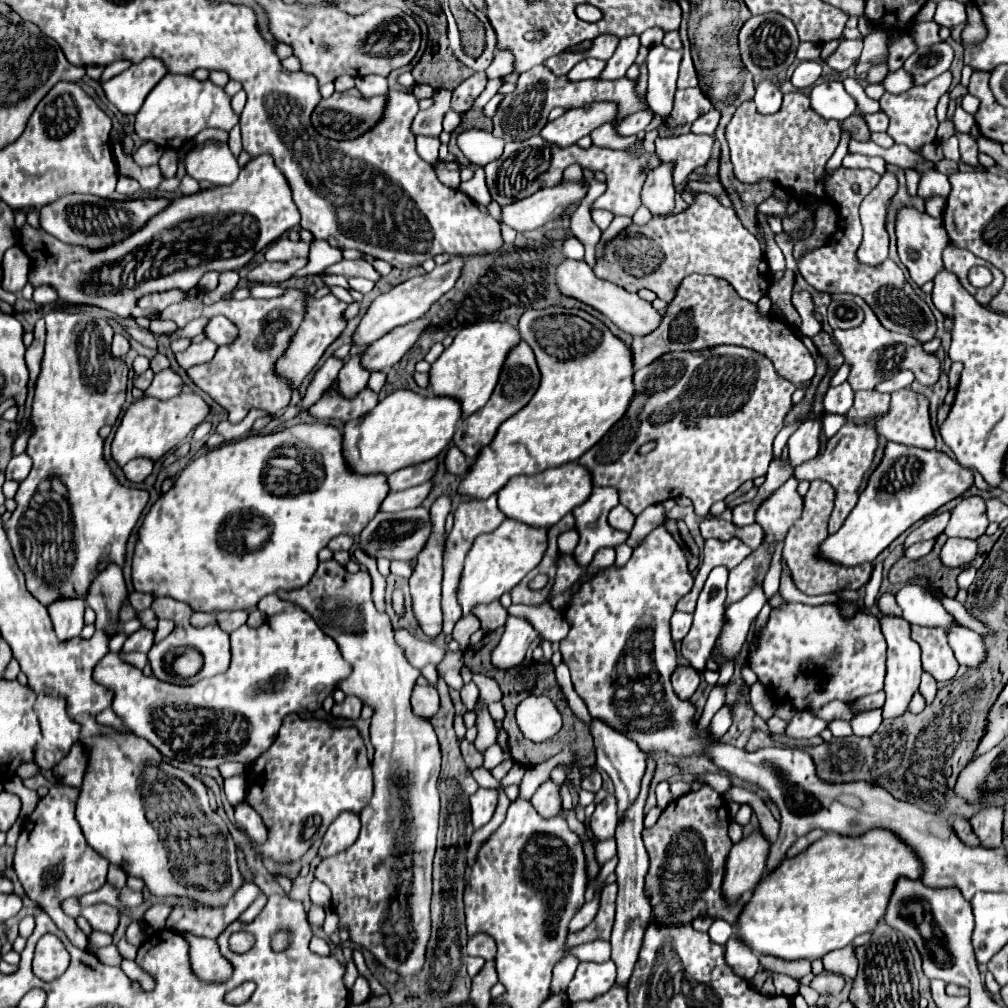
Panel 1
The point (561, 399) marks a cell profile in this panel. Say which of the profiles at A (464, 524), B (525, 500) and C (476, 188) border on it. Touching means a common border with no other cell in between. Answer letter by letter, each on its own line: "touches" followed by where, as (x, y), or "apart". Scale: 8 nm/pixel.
A: touches (482, 499)
B: touches (537, 472)
C: apart

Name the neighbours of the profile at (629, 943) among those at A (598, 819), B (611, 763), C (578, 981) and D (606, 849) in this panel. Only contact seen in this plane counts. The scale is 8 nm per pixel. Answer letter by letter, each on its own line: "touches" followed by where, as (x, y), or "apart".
A: touches (616, 827)
B: touches (640, 785)
C: touches (616, 969)
D: touches (616, 845)

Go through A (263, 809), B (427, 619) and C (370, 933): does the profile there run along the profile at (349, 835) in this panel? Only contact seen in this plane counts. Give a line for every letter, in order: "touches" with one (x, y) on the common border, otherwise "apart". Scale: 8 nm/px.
A: touches (334, 819)
B: apart
C: touches (352, 843)

